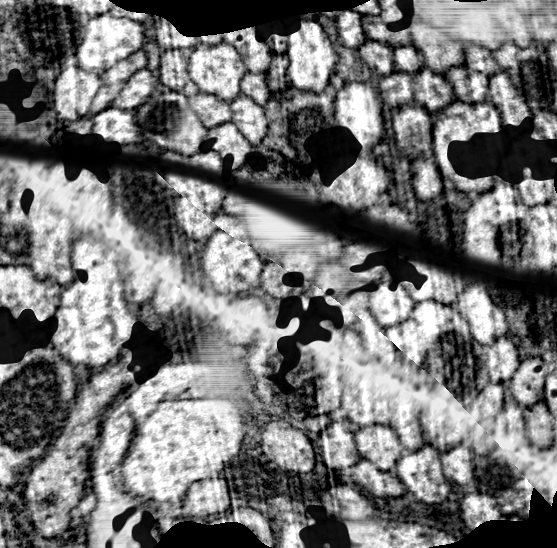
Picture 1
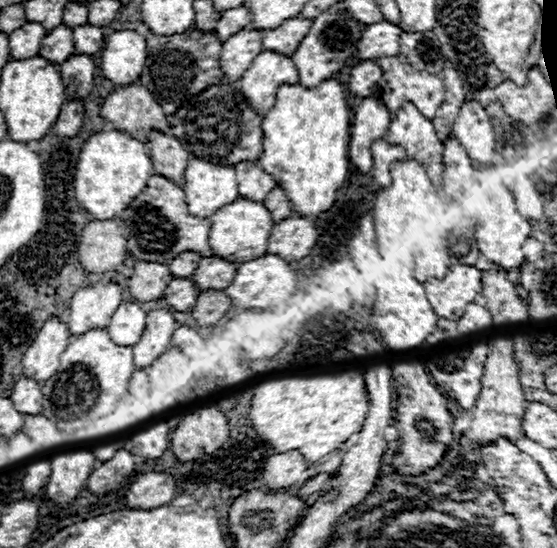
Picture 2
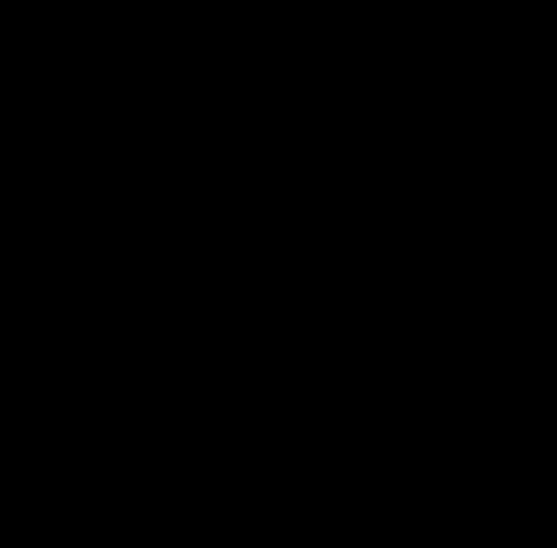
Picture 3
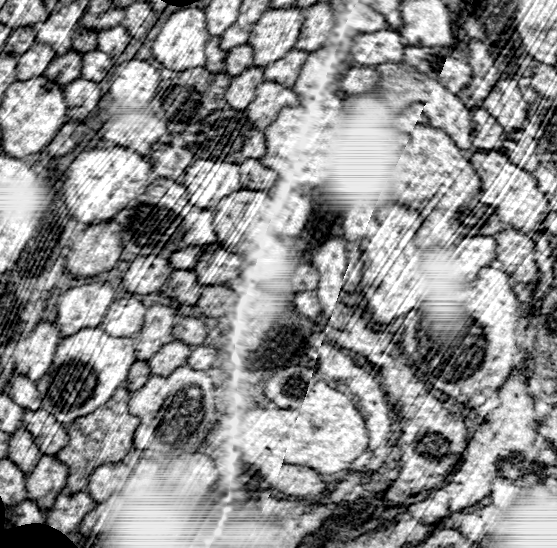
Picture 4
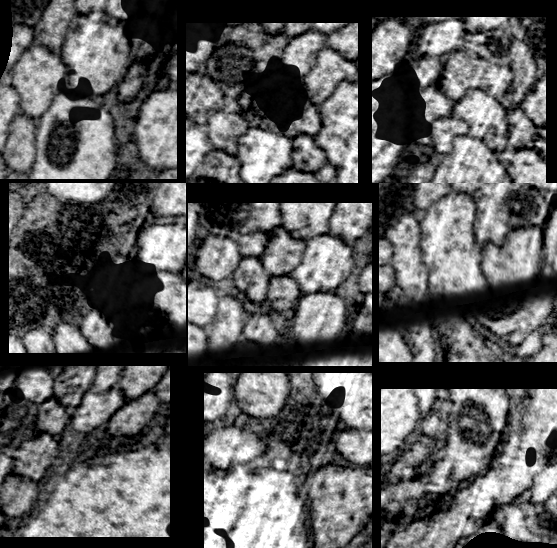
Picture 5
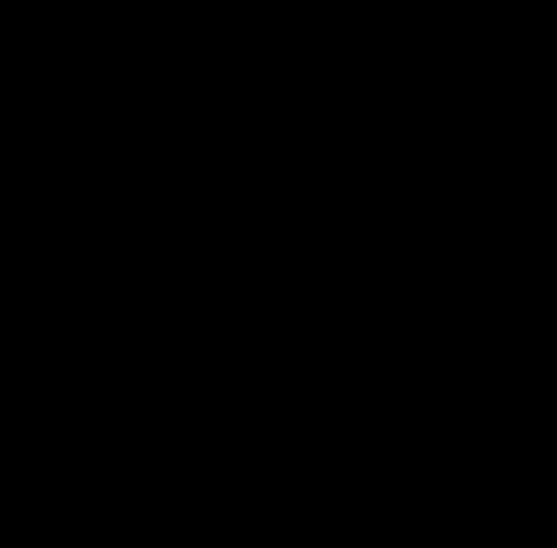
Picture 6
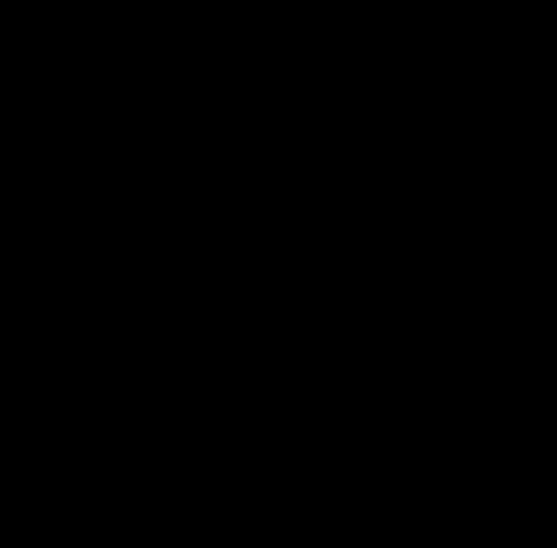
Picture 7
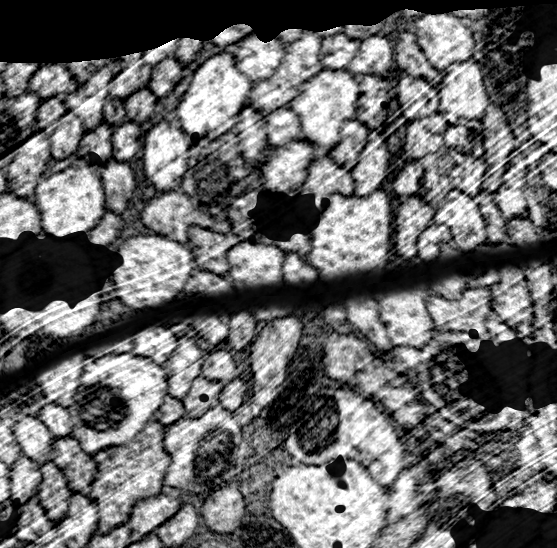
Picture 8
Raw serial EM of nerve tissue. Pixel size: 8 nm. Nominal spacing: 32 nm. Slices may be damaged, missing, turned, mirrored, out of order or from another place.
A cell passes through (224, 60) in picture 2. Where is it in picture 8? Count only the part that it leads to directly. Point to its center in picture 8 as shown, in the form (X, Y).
(283, 176)

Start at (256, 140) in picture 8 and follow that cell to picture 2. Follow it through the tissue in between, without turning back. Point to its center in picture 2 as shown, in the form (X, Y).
(206, 20)

